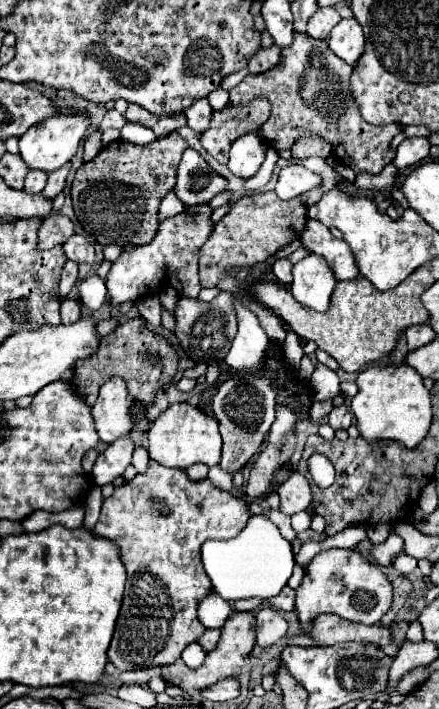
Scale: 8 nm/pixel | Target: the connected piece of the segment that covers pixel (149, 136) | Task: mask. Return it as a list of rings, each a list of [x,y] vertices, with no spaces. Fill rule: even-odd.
[[[127,121],[127,123],[121,127],[121,139],[129,141],[129,143],[135,143],[135,145],[145,145],[145,143],[149,143],[149,141],[155,141],[157,137],[155,137],[155,133],[153,133],[149,127],[145,127],[145,125],[141,125],[141,123],[131,123],[131,121]]]

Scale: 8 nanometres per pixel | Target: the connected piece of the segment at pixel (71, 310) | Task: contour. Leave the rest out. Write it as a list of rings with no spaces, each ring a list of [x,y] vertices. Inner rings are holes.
[[[69,299],[61,301],[61,321],[65,325],[69,325],[69,323],[79,321],[79,319],[81,319],[81,305],[79,305],[79,301],[69,301]]]

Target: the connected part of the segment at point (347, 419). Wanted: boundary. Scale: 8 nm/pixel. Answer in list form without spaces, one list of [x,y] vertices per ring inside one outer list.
[[[341,405],[341,407],[333,407],[333,411],[329,413],[329,419],[327,423],[337,431],[337,429],[349,429],[351,423],[353,423],[353,415],[349,411],[347,405]]]

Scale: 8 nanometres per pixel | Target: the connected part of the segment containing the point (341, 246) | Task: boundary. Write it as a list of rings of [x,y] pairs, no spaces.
[[[309,219],[305,225],[305,231],[301,235],[301,243],[311,253],[325,257],[325,261],[329,263],[337,281],[355,279],[359,275],[359,269],[353,261],[353,253],[351,253],[349,245],[343,239],[335,239],[323,223]]]

